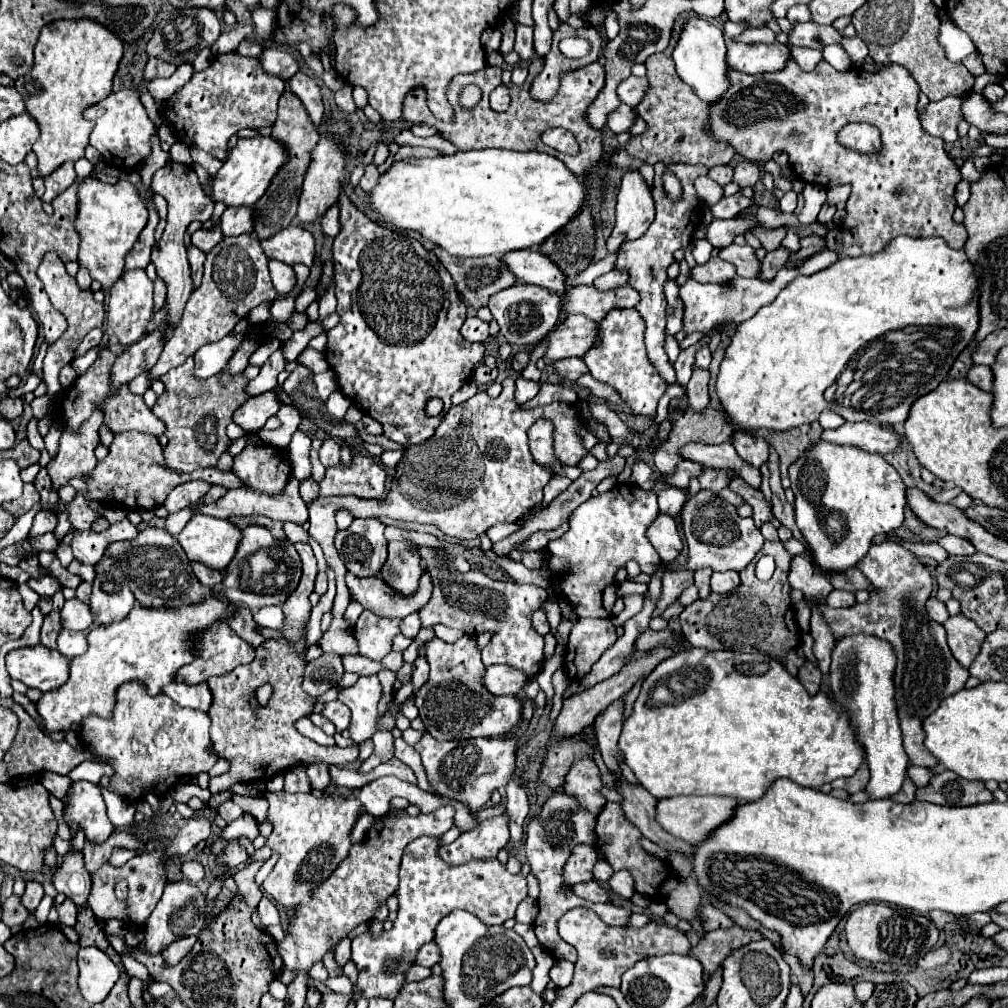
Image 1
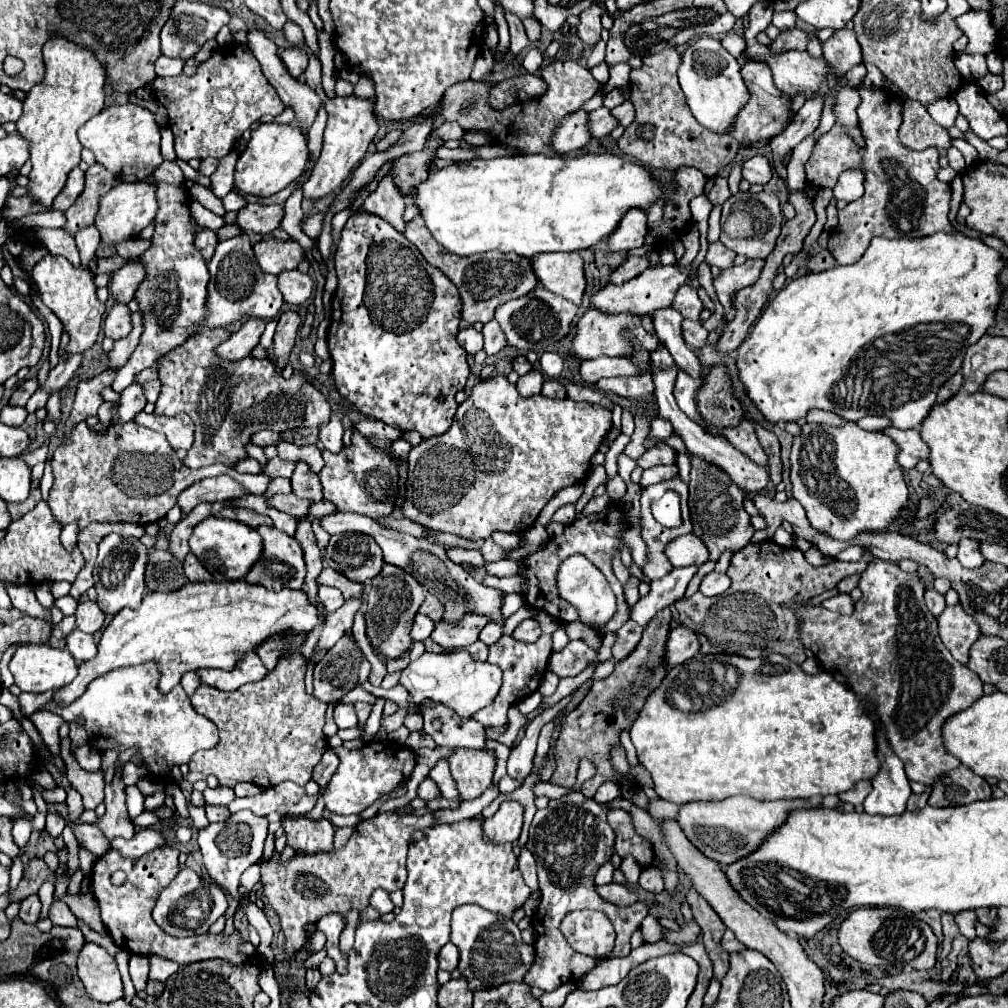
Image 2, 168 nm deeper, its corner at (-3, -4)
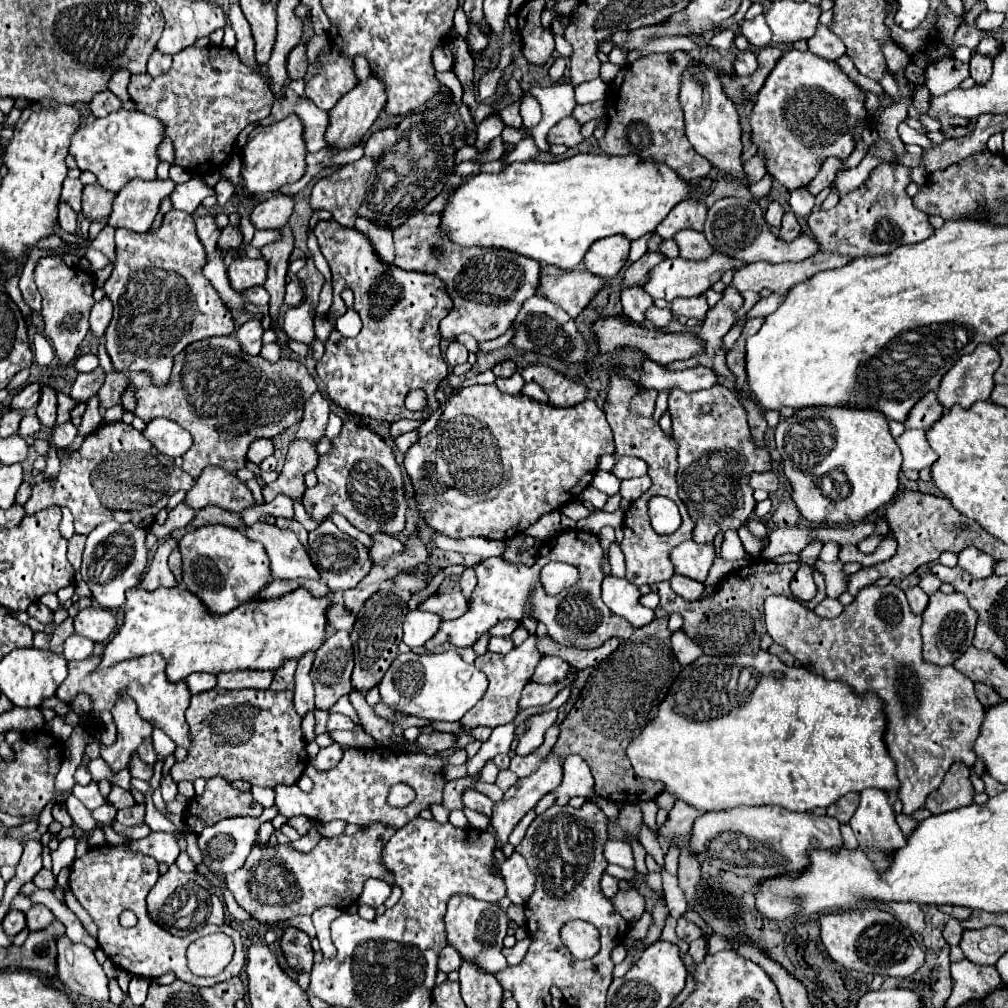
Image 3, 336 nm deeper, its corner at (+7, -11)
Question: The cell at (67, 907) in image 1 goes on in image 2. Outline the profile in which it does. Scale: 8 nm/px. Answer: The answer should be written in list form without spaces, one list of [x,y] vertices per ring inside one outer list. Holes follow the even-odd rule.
[[[54,901],[52,907],[50,907],[48,917],[54,925],[60,925],[60,927],[76,927],[78,925],[74,913],[70,911],[70,907],[64,901]]]

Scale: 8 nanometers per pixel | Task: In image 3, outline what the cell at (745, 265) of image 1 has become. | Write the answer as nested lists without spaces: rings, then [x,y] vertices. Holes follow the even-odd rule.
[[[680,230],[672,236],[672,240],[678,244],[680,256],[688,260],[706,260],[708,254],[712,254],[712,246],[708,240],[704,240],[702,232],[692,230]]]

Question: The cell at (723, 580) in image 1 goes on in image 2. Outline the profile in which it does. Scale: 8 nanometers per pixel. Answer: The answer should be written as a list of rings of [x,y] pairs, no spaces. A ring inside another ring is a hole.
[[[708,573],[700,585],[700,593],[704,593],[706,597],[714,597],[714,595],[722,595],[726,589],[730,587],[730,577],[726,573]]]

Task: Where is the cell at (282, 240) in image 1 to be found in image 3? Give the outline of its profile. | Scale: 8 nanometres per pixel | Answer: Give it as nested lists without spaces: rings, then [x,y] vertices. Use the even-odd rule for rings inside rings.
[[[244,256],[228,264],[228,280],[236,292],[246,292],[248,288],[262,286],[266,280],[266,272],[268,272],[268,266],[264,264],[262,258],[250,260]]]

